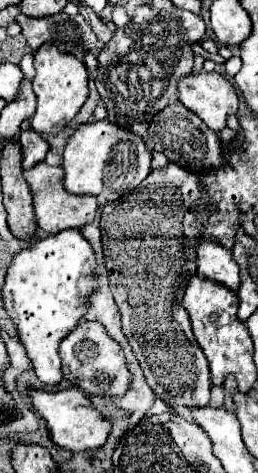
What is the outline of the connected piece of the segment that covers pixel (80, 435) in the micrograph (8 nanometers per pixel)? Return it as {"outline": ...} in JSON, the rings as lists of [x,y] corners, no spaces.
{"outline":[[[29,387],[29,397],[33,409],[45,419],[49,435],[57,447],[75,453],[75,451],[93,451],[105,445],[111,431],[111,423],[103,419],[97,409],[93,409],[91,401],[85,397],[81,389],[73,387],[65,391],[43,391]]]}

